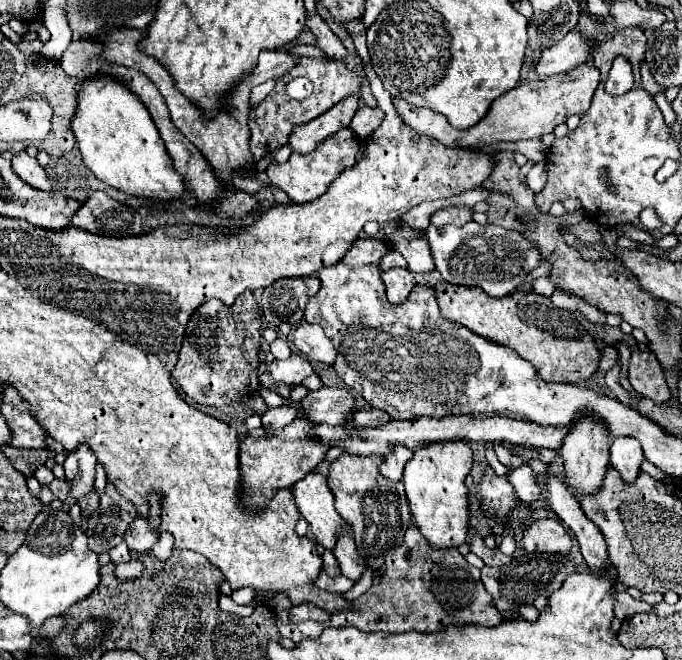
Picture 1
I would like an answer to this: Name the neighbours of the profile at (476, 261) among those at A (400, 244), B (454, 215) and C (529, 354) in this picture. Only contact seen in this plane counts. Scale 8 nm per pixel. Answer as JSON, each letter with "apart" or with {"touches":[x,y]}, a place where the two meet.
{"A":{"touches":[430,250]},"B":{"touches":[450,224]},"C":{"touches":[475,286]}}

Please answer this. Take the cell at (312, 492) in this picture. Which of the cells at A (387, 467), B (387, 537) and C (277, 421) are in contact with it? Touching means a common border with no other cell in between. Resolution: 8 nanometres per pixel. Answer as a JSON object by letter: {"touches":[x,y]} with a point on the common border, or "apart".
{"A":"apart","B":{"touches":[333,499]},"C":"apart"}

